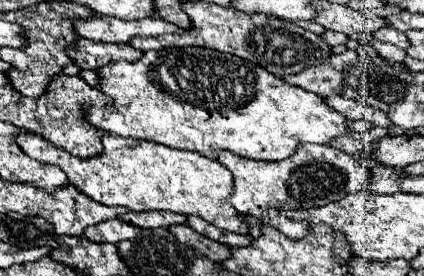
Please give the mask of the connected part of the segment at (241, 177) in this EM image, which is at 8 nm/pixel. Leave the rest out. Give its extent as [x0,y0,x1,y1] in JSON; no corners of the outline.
[218,145,370,223]

